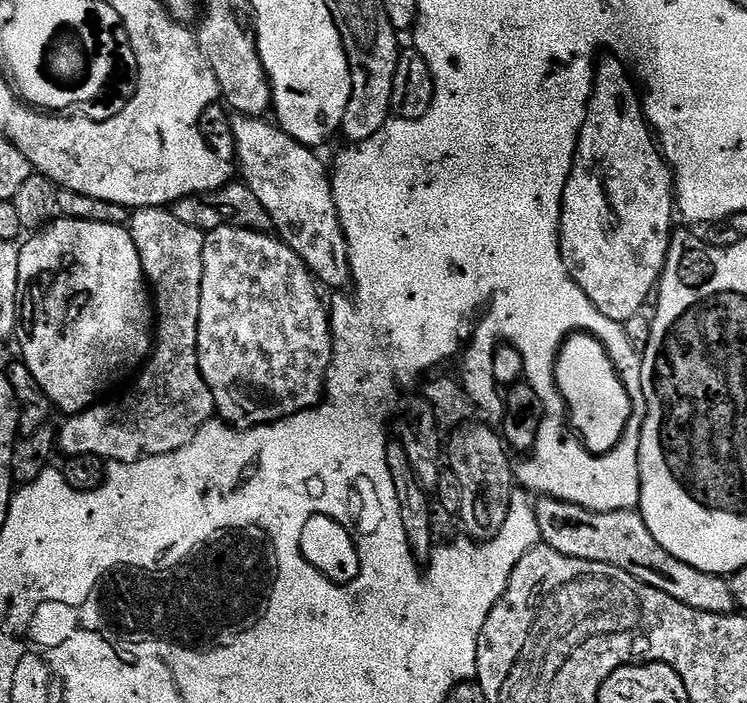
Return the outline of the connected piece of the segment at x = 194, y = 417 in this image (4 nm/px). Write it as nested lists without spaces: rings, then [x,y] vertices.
[[[137,208],[130,216],[130,231],[134,238],[134,246],[138,246],[138,254],[142,258],[142,270],[144,278],[150,285],[151,295],[154,297],[154,343],[152,346],[152,355],[148,357],[143,365],[142,371],[139,373],[140,381],[136,384],[136,393],[133,396],[124,396],[121,400],[112,400],[109,404],[105,402],[97,402],[85,412],[77,412],[69,415],[64,425],[58,428],[58,448],[65,457],[77,456],[78,454],[94,454],[105,462],[115,462],[117,464],[129,464],[135,460],[142,460],[145,456],[161,456],[162,454],[170,454],[174,450],[178,450],[182,446],[186,446],[190,442],[190,438],[194,438],[194,434],[207,422],[213,419],[216,412],[216,403],[214,402],[214,394],[210,394],[210,386],[206,386],[206,382],[200,373],[198,366],[198,310],[202,302],[202,250],[204,249],[205,233],[194,226],[186,226],[186,222],[181,222],[179,218],[174,218],[174,214],[168,208]]]

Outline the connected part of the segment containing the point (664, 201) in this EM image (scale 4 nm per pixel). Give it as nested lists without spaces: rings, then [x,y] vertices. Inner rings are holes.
[[[601,55],[592,83],[588,117],[580,131],[576,160],[564,191],[560,215],[560,249],[562,262],[570,278],[582,286],[586,298],[590,298],[590,302],[594,302],[594,306],[602,310],[606,318],[629,322],[657,291],[668,248],[672,244],[672,212],[674,216],[672,169],[664,159],[654,139],[653,129],[645,117],[642,96],[634,83],[633,73],[619,56]]]

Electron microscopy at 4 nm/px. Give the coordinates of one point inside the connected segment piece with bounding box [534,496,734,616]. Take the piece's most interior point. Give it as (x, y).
(621, 538)

